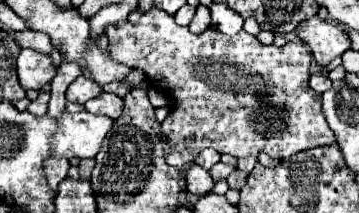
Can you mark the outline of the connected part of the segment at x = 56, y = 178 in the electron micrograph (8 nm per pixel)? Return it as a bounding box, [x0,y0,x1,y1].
[44,157,70,193]

